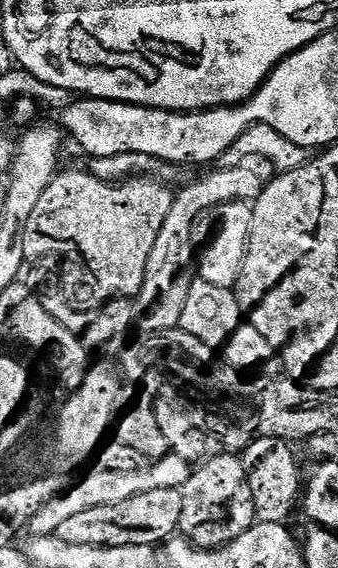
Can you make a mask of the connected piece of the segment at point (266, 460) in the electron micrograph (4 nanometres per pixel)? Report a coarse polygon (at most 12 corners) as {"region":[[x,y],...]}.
{"region":[[288,442],[243,449],[258,523],[290,522],[303,473]]}

